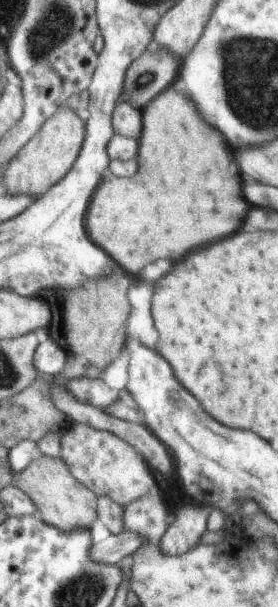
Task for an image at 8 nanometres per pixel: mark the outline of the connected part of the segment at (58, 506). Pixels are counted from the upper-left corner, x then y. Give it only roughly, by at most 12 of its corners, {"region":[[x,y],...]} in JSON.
{"region":[[37,452],[16,475],[37,514],[93,528],[99,496],[61,456]]}

